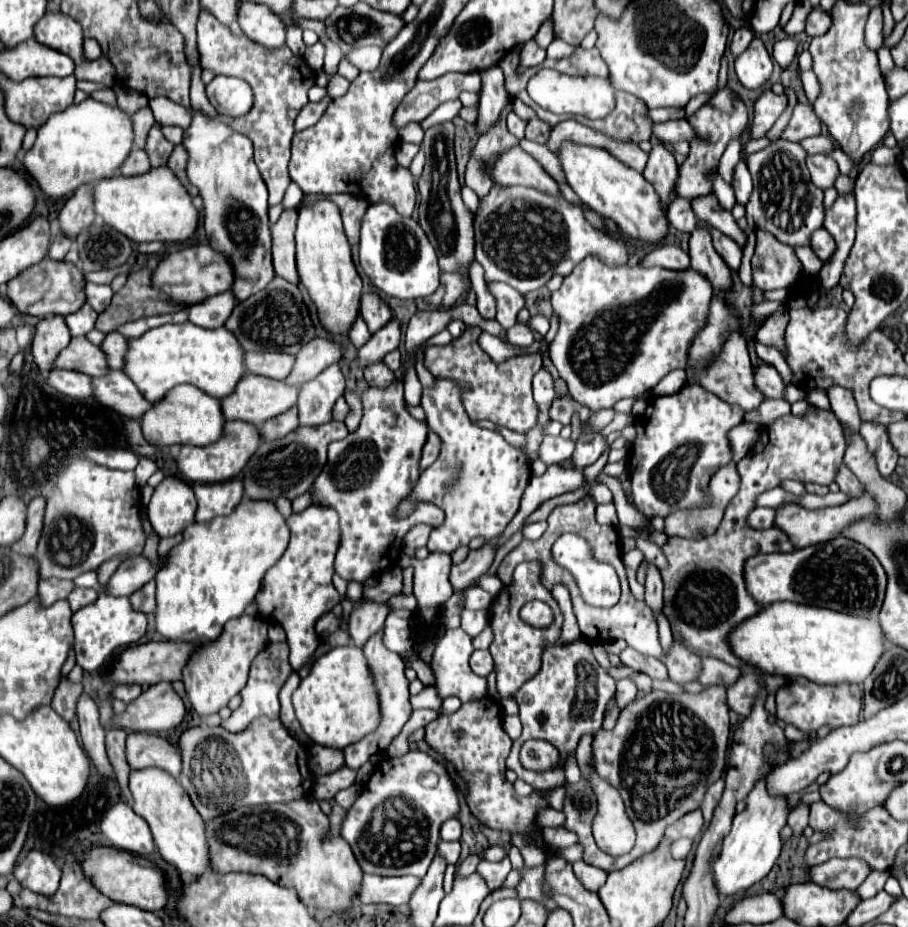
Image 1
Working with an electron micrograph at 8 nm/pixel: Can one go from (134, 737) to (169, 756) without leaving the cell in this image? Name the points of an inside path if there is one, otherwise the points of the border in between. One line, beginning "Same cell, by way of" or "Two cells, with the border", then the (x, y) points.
Same cell, by way of (152, 749)

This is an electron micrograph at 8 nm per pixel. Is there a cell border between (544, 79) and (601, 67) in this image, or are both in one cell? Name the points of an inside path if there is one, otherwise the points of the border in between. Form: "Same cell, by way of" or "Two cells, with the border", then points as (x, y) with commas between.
Two cells, with the border (541, 68), (553, 69), (561, 72), (561, 74), (596, 76), (604, 79), (610, 79)

